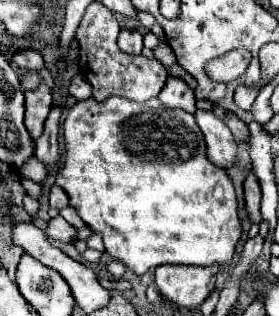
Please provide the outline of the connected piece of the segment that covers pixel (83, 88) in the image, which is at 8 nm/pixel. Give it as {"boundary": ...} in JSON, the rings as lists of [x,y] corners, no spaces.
{"boundary":[[[76,75],[70,85],[70,95],[76,97],[78,101],[86,101],[92,97],[92,87],[88,85],[88,81],[82,75]]]}

